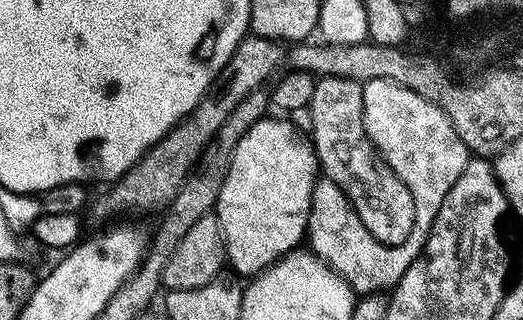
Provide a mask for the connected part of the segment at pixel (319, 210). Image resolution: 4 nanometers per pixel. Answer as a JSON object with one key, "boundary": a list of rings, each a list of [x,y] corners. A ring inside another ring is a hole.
{"boundary":[[[386,78],[370,80],[364,84],[364,128],[377,152],[394,170],[394,174],[402,178],[402,182],[414,198],[414,230],[410,230],[410,238],[406,238],[406,242],[401,244],[390,245],[377,240],[368,240],[370,230],[364,232],[366,226],[358,218],[355,209],[349,205],[343,190],[332,180],[324,178],[312,190],[312,213],[308,219],[306,244],[352,287],[353,293],[380,294],[385,291],[383,288],[395,289],[396,283],[406,274],[412,261],[423,252],[420,236],[428,236],[432,231],[435,218],[432,212],[438,214],[446,194],[450,194],[454,182],[458,182],[462,170],[466,170],[470,153],[462,138],[458,138],[458,130],[454,130],[450,118],[433,100],[427,100],[422,94]],[[391,246],[396,252],[388,252]]]}

